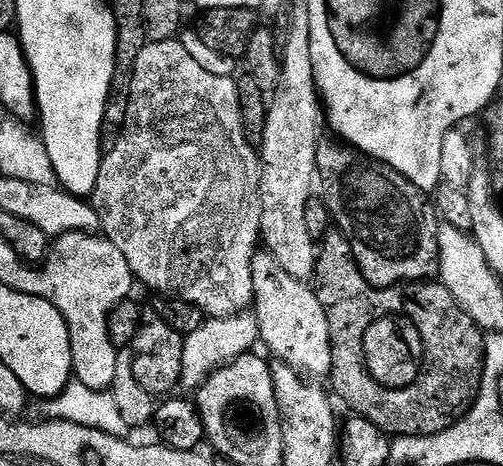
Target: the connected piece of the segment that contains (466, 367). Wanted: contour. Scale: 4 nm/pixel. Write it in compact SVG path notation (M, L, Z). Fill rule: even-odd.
M337 229L328 230L317 247L313 290L325 309L329 321L331 338L330 390L339 394L339 399L348 407L348 412L373 421L389 437L417 437L418 435L436 435L455 425L471 409L479 386L483 380L483 341L485 332L478 327L457 305L453 293L441 281L420 281L417 283L399 283L396 287L374 287L361 273L353 257L349 241ZM387 316L406 316L417 327L423 342L423 364L420 373L412 384L405 388L386 388L378 384L367 372L365 357L362 355L363 334L379 318Z

